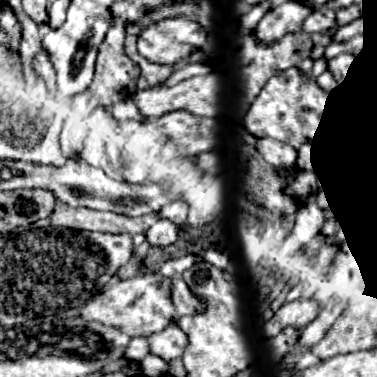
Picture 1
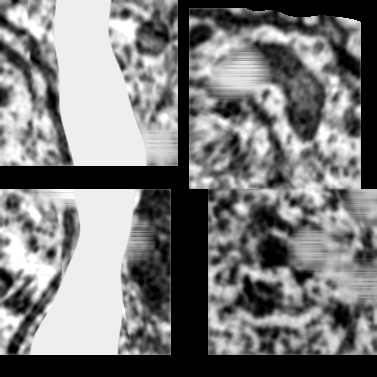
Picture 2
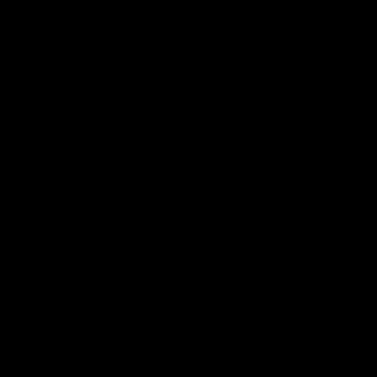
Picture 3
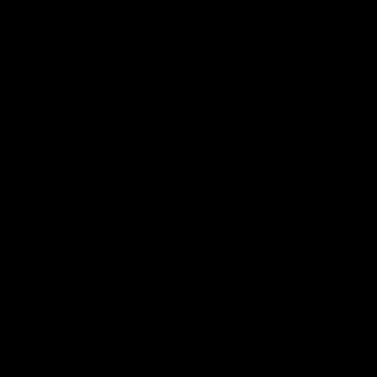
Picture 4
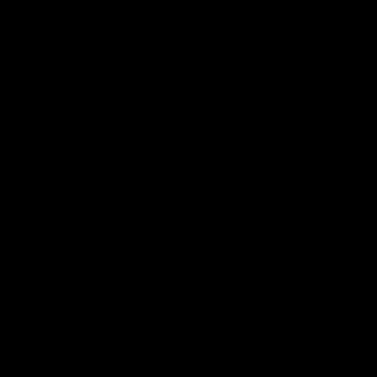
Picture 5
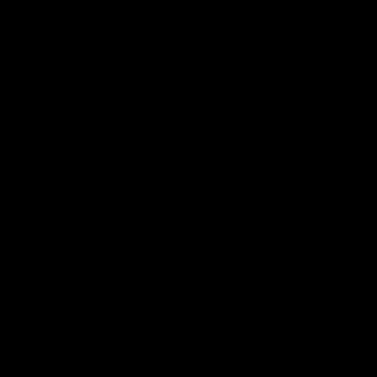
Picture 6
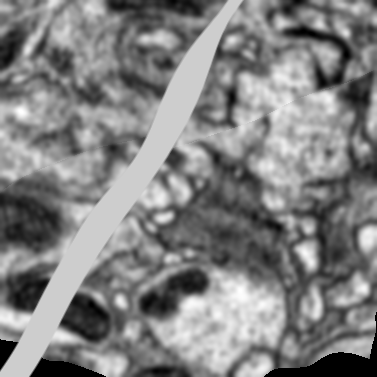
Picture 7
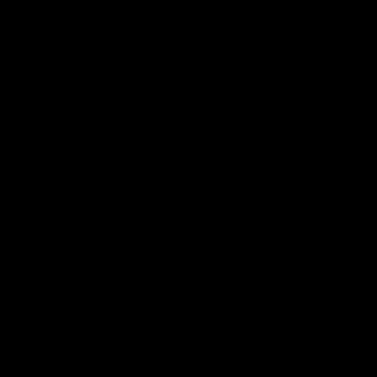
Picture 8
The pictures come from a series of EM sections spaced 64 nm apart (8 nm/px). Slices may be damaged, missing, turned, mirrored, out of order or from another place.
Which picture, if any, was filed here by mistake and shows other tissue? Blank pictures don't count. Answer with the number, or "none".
2

